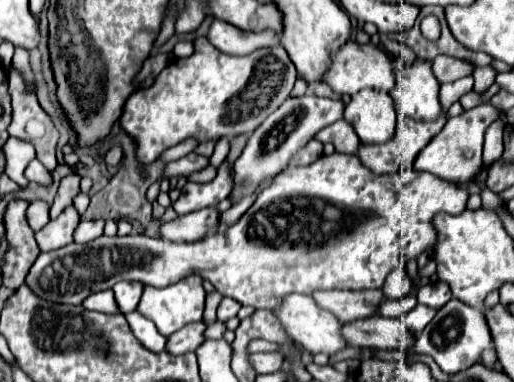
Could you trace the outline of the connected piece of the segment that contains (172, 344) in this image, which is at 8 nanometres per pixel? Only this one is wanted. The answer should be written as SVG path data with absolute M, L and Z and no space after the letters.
M199 320L195 324L185 324L179 332L173 332L169 336L169 342L167 342L167 352L179 356L179 354L187 354L187 352L195 352L203 340L205 340L205 320Z

